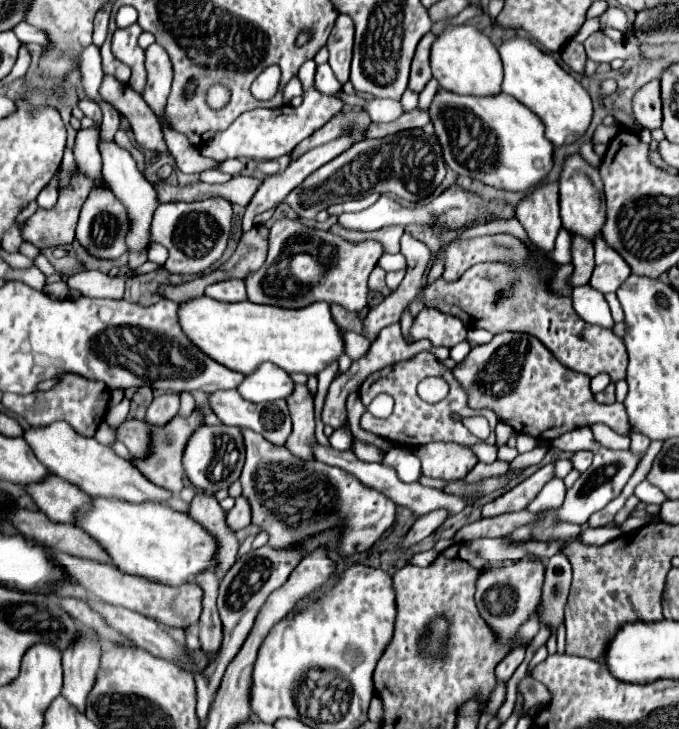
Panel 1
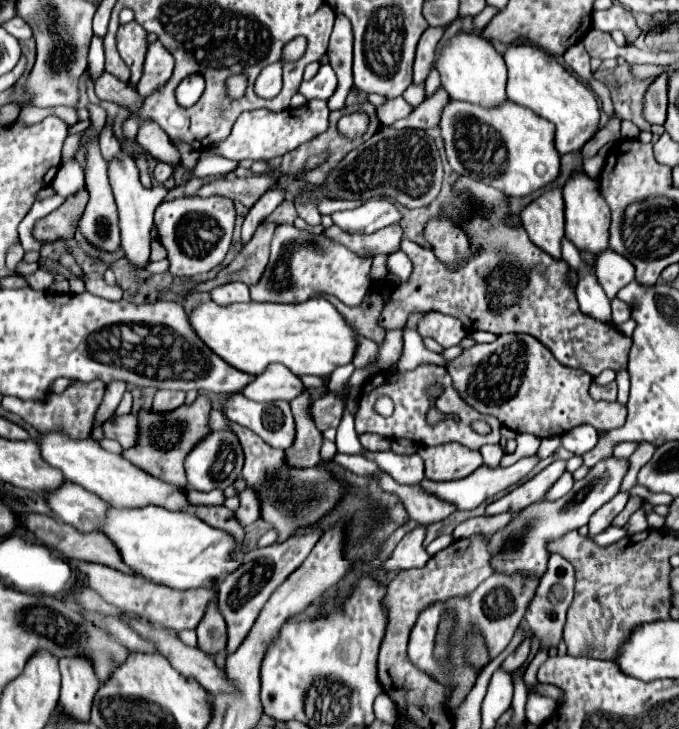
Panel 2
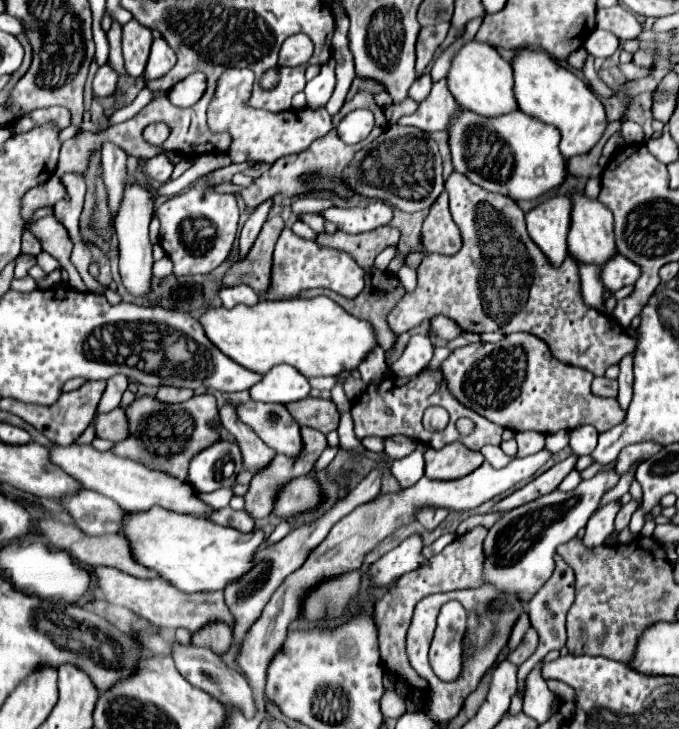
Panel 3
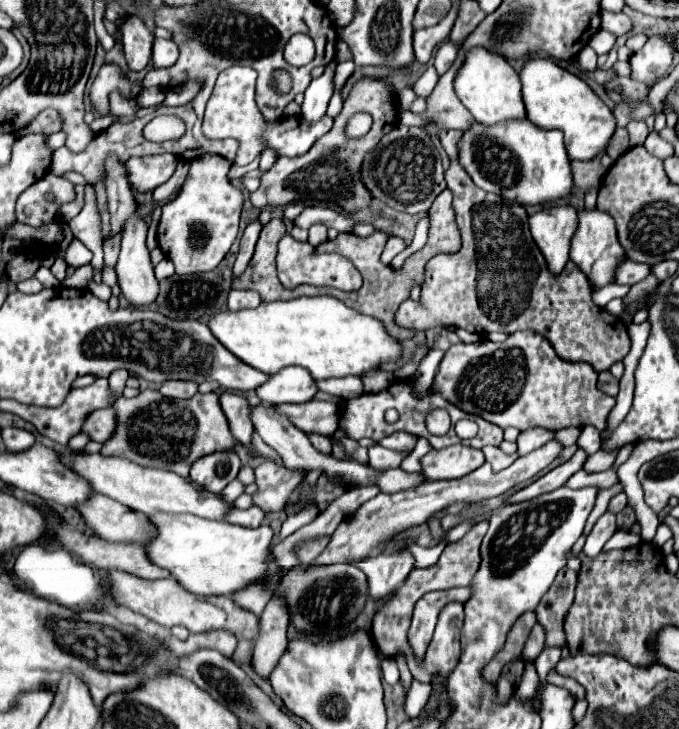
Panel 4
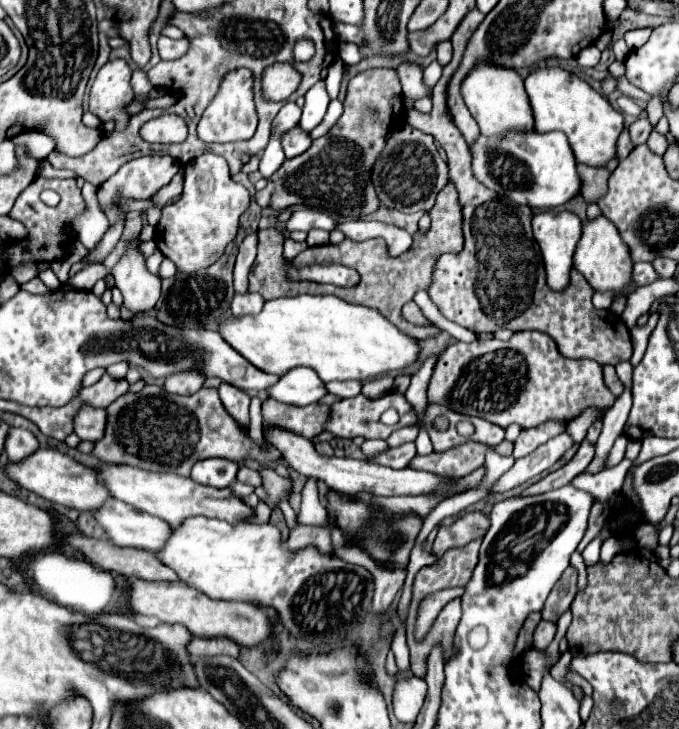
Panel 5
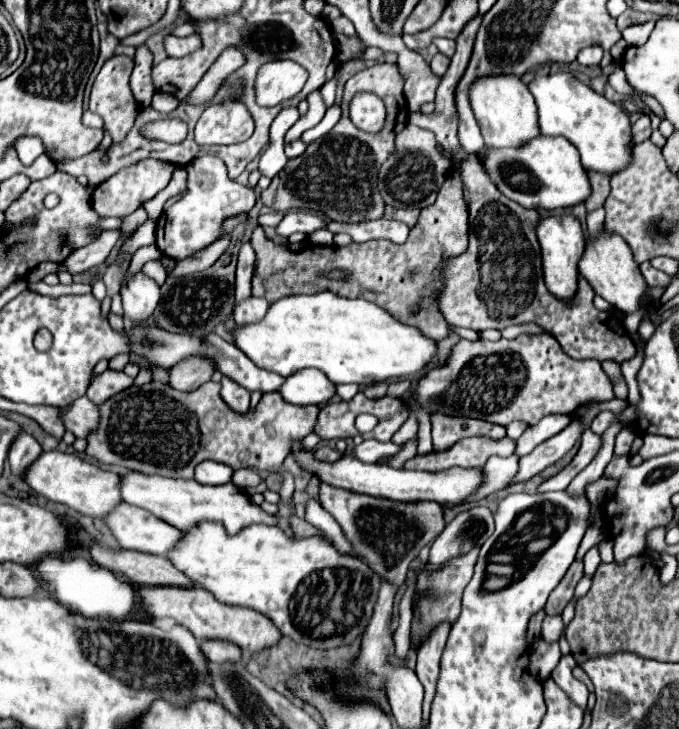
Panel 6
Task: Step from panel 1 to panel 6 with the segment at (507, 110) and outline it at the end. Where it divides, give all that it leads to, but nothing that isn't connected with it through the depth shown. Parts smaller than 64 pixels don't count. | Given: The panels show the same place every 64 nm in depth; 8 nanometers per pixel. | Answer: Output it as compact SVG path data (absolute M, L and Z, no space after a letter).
M538 136L522 148L504 148L504 150L484 148L484 152L486 152L484 168L496 182L498 190L524 208L536 210L570 208L586 202L586 198L592 194L588 172L580 164L580 154L576 152L576 146L564 140L562 136L558 138Z

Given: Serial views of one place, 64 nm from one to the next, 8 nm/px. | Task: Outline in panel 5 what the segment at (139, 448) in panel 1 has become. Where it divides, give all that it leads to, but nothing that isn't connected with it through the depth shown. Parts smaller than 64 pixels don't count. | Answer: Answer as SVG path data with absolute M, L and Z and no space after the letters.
M90 404L80 406L80 412L74 416L74 434L80 440L96 442L104 434L106 424L106 412L100 408L92 408Z

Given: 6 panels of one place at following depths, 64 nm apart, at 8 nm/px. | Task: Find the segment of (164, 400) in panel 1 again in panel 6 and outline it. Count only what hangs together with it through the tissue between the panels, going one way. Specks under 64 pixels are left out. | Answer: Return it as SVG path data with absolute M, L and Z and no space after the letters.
M188 356L188 360L180 360L176 368L170 370L170 386L176 390L196 390L200 384L208 382L214 374L212 364L208 360L200 360L200 356Z

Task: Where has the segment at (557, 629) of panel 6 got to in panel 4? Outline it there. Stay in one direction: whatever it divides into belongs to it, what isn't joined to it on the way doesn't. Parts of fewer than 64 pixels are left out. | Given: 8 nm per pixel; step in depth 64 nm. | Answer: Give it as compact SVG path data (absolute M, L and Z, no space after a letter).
M536 624L530 632L530 636L528 636L522 658L524 660L536 660L536 656L544 650L544 646L546 646L546 630L544 630L542 624Z

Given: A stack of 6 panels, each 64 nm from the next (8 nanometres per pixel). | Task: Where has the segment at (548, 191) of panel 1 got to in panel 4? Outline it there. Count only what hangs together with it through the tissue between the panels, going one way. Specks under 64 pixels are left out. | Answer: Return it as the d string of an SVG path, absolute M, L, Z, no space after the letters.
M554 206L532 214L528 222L532 238L546 258L548 270L560 276L564 264L570 260L568 254L572 236L576 234L578 212L572 206Z

